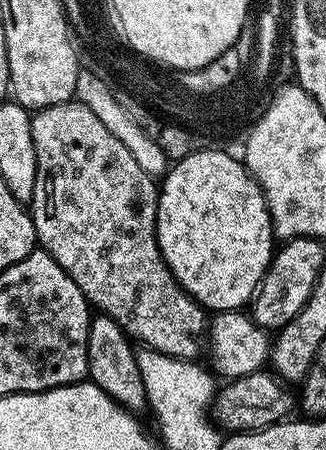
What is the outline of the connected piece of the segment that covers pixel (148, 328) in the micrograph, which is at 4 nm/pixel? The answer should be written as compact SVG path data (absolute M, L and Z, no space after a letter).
M76 99L64 101L55 107L36 110L31 116L31 143L35 143L35 191L31 202L31 216L37 232L37 245L45 249L47 255L51 255L51 259L55 259L55 263L59 263L59 267L63 267L63 271L71 275L71 279L75 279L75 287L83 291L90 306L115 319L115 323L119 323L119 327L123 327L123 331L134 342L140 343L146 349L154 349L163 355L171 355L184 361L200 358L199 355L201 353L202 356L203 346L207 341L207 310L178 283L159 251L157 242L158 182L149 177L147 171L139 167L139 163L135 163L131 151L127 151L127 147L123 147L123 143L119 143L119 139L115 139L115 135L111 135L107 127L103 127L100 119L92 113L91 107L87 107L82 101Z

